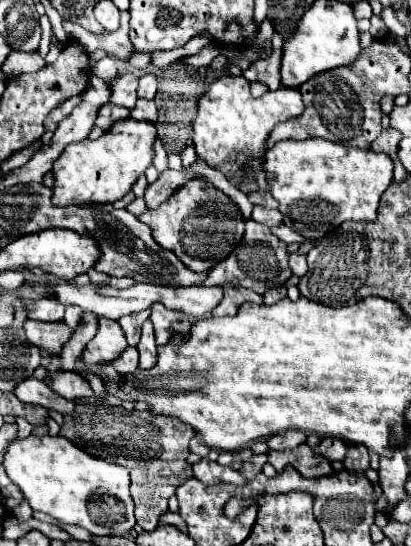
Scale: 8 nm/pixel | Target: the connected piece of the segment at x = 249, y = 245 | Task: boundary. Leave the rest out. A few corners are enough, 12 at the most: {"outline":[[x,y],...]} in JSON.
{"outline":[[256,221],[236,253],[208,271],[204,287],[284,285],[286,243]]}

